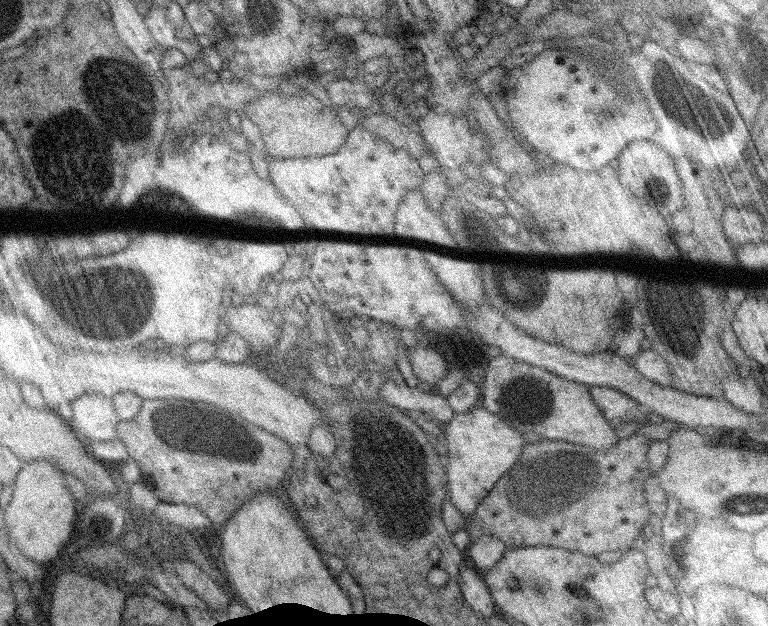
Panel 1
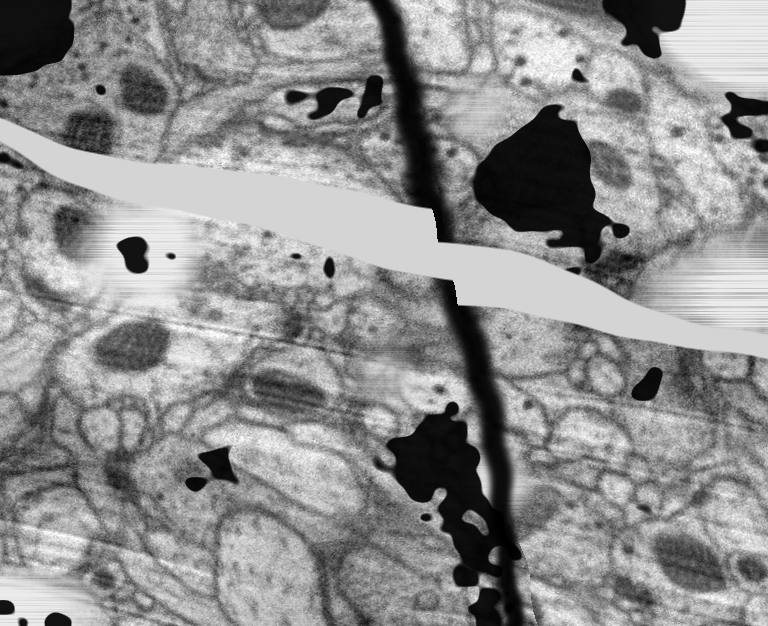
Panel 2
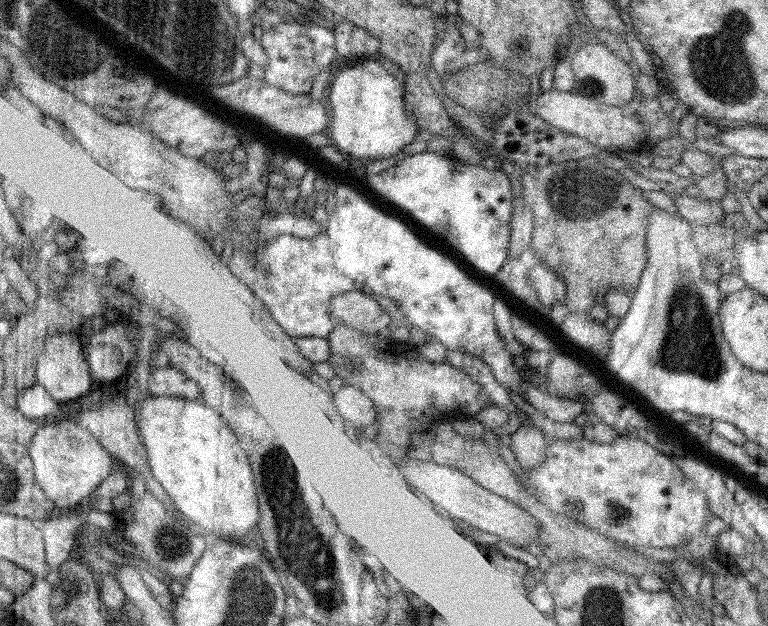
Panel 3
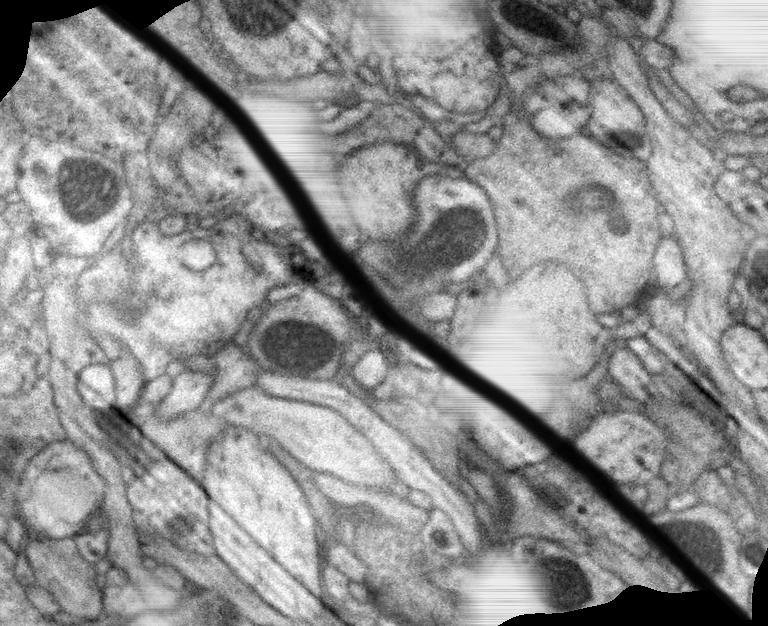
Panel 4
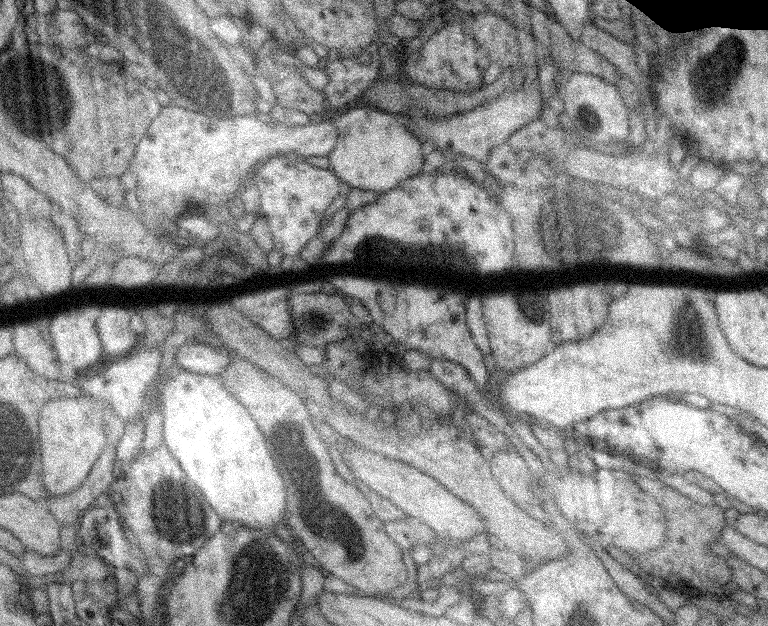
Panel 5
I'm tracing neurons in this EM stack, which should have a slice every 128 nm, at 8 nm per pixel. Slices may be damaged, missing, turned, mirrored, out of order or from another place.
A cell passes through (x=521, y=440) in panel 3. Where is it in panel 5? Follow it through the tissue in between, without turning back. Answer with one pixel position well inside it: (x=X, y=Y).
(x=509, y=470)

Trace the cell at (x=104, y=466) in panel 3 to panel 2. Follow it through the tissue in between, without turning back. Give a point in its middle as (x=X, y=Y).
(x=54, y=527)

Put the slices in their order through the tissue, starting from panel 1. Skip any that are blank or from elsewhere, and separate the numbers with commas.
1, 2, 4, 5, 3

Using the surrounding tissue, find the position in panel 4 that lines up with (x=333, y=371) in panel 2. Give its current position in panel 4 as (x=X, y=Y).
(x=333, y=322)

